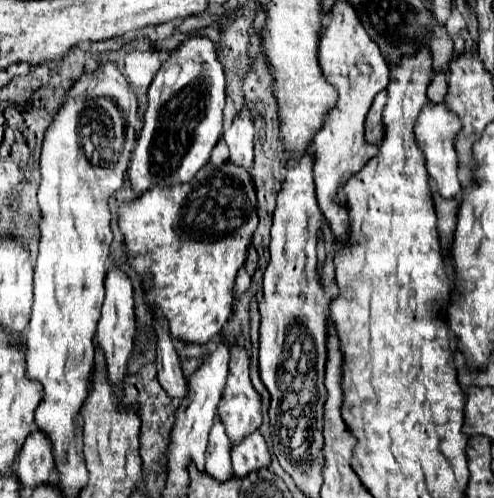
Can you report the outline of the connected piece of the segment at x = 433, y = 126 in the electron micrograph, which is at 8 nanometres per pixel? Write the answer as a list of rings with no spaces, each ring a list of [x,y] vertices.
[[[428,101],[426,107],[422,107],[416,127],[414,127],[418,145],[422,145],[422,151],[424,151],[428,175],[436,179],[438,191],[444,199],[452,199],[460,191],[458,159],[456,159],[456,151],[454,151],[454,141],[456,141],[456,135],[460,133],[460,129],[462,129],[462,123],[460,123],[458,115],[454,111],[450,111],[446,107],[446,103],[432,103],[432,101]]]

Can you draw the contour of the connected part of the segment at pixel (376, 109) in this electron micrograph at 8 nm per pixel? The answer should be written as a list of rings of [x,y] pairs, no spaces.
[[[380,91],[366,117],[366,139],[370,139],[372,143],[380,143],[386,133],[386,127],[382,123],[382,107],[386,105],[386,99],[388,99],[386,91]]]

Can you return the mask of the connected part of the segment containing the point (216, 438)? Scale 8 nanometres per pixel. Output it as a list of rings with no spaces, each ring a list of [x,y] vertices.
[[[216,417],[210,431],[208,449],[206,449],[206,471],[218,481],[226,481],[234,475],[232,463],[230,463],[230,447],[232,443],[226,435],[224,423],[220,421],[220,417]]]

